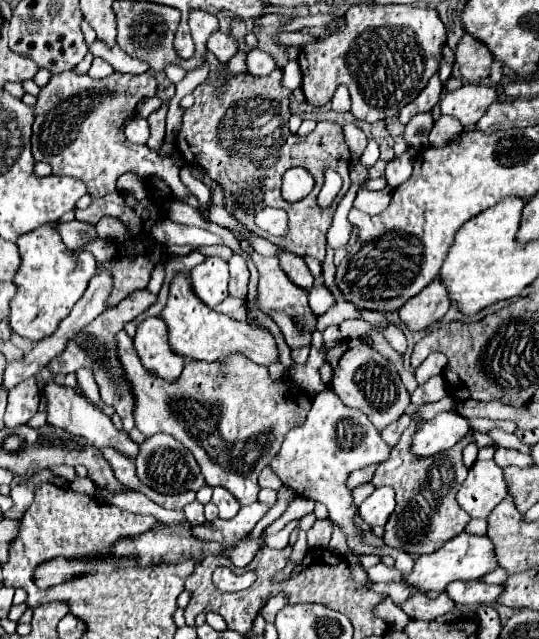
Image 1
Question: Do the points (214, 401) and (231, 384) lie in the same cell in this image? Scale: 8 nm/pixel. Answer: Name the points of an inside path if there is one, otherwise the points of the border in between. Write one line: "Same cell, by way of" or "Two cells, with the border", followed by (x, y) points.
Same cell, by way of (220, 393)

